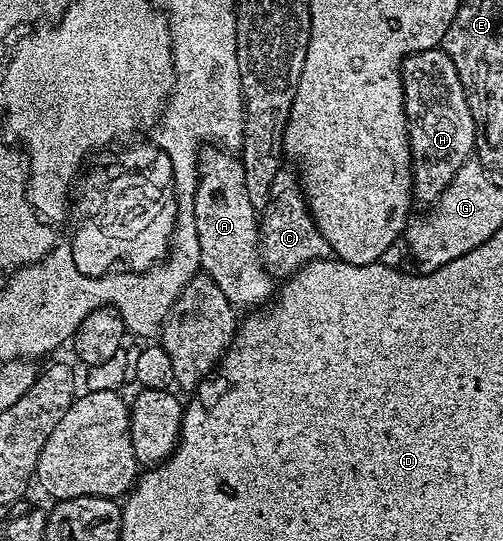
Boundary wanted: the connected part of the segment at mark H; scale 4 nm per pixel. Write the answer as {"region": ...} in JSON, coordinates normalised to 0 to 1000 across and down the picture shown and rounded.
{"region":[[[875,87],[811,102],[803,109],[803,122],[795,126],[795,140],[803,159],[803,207],[811,218],[811,251],[819,277],[819,357],[829,377],[859,379],[891,348],[895,335],[903,335],[911,312],[918,312],[918,305],[940,292],[946,275],[946,226],[934,209],[911,128],[903,128],[903,113],[895,113],[891,100]]]}

